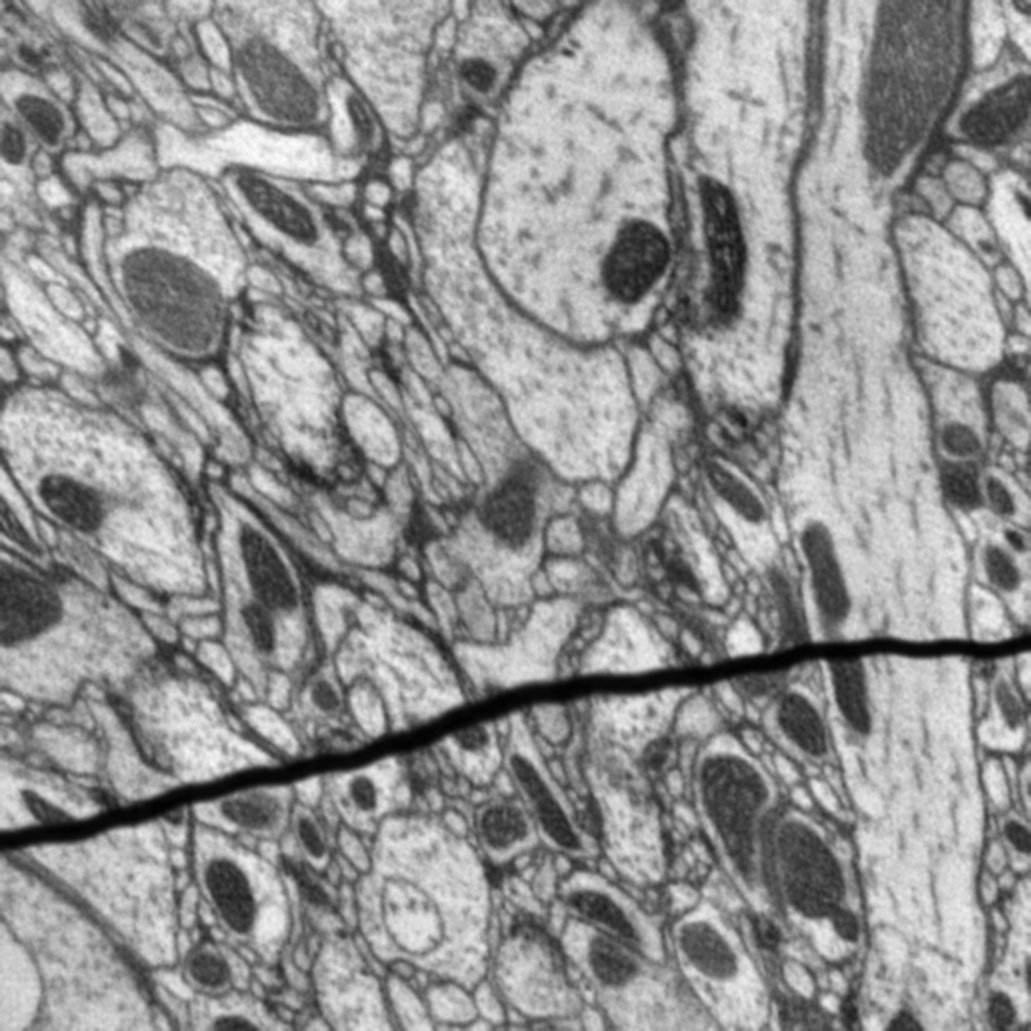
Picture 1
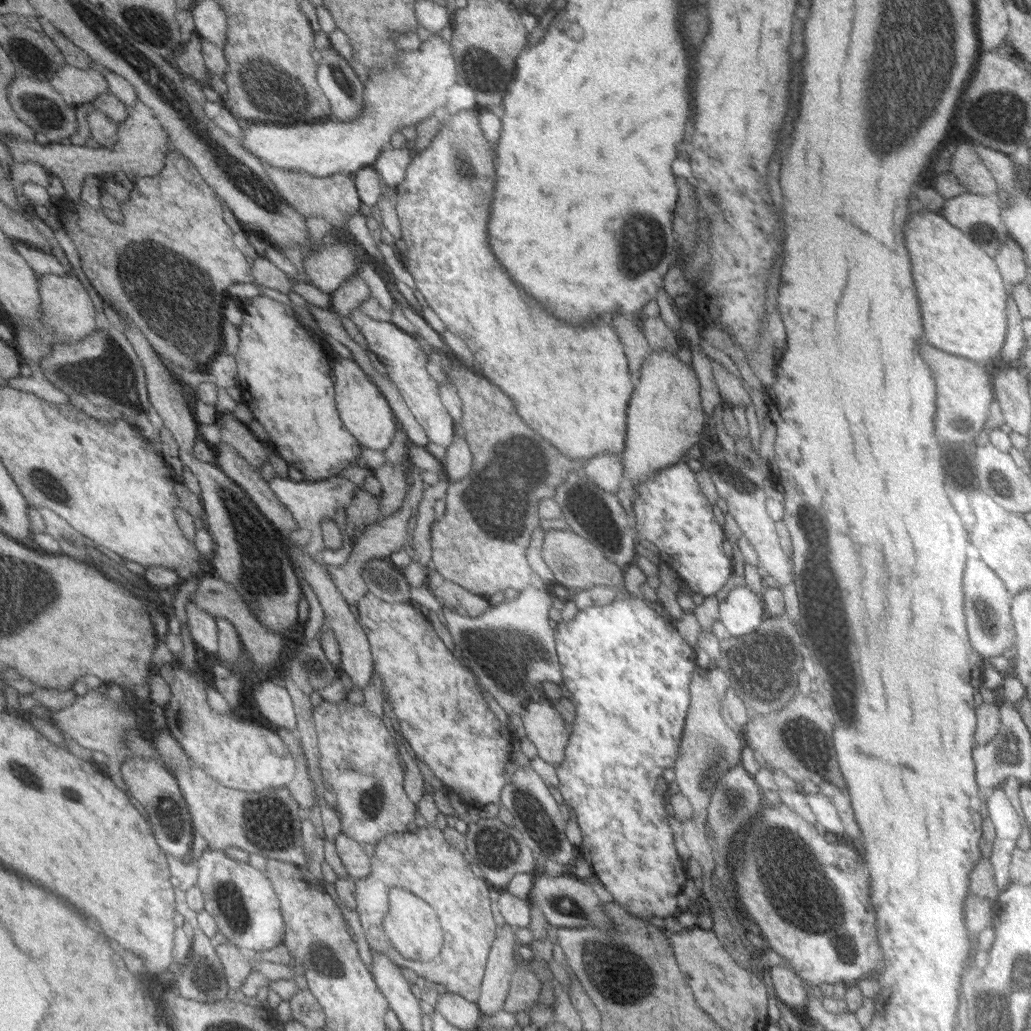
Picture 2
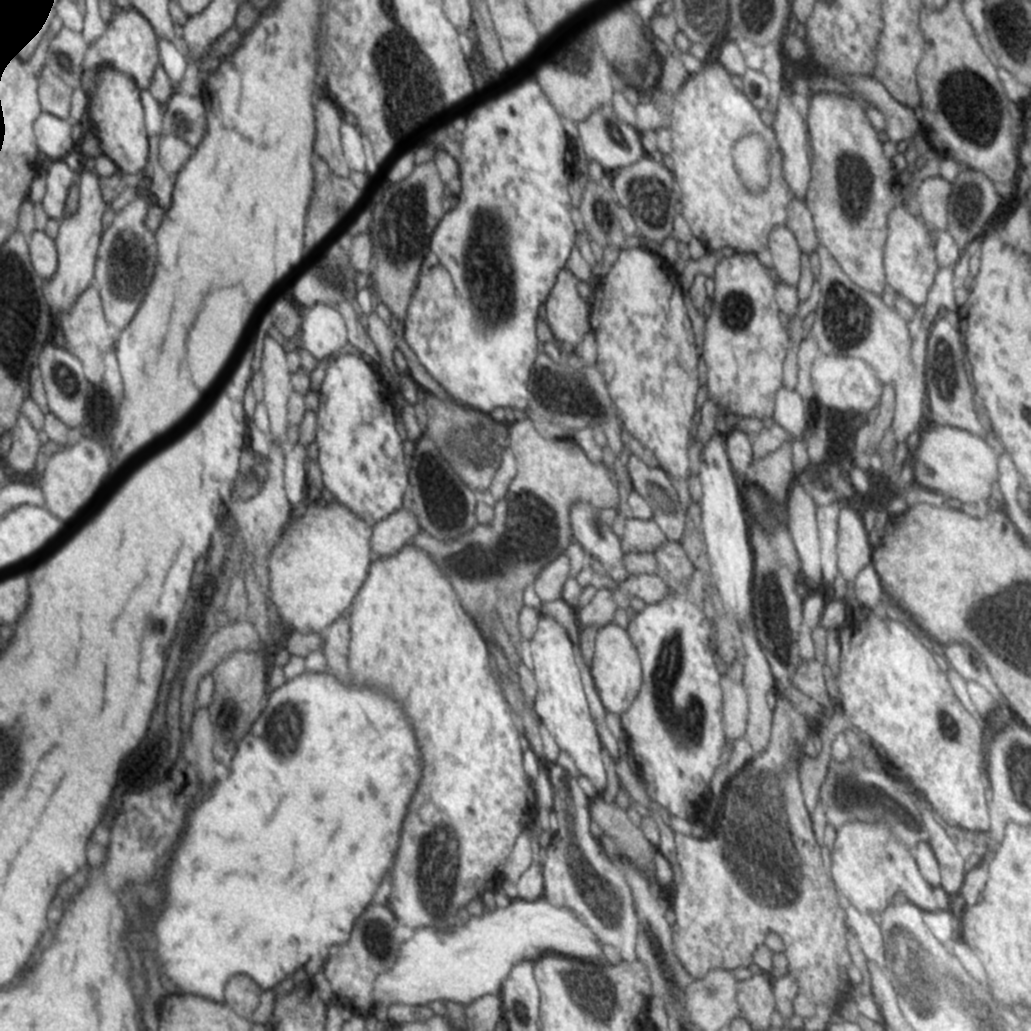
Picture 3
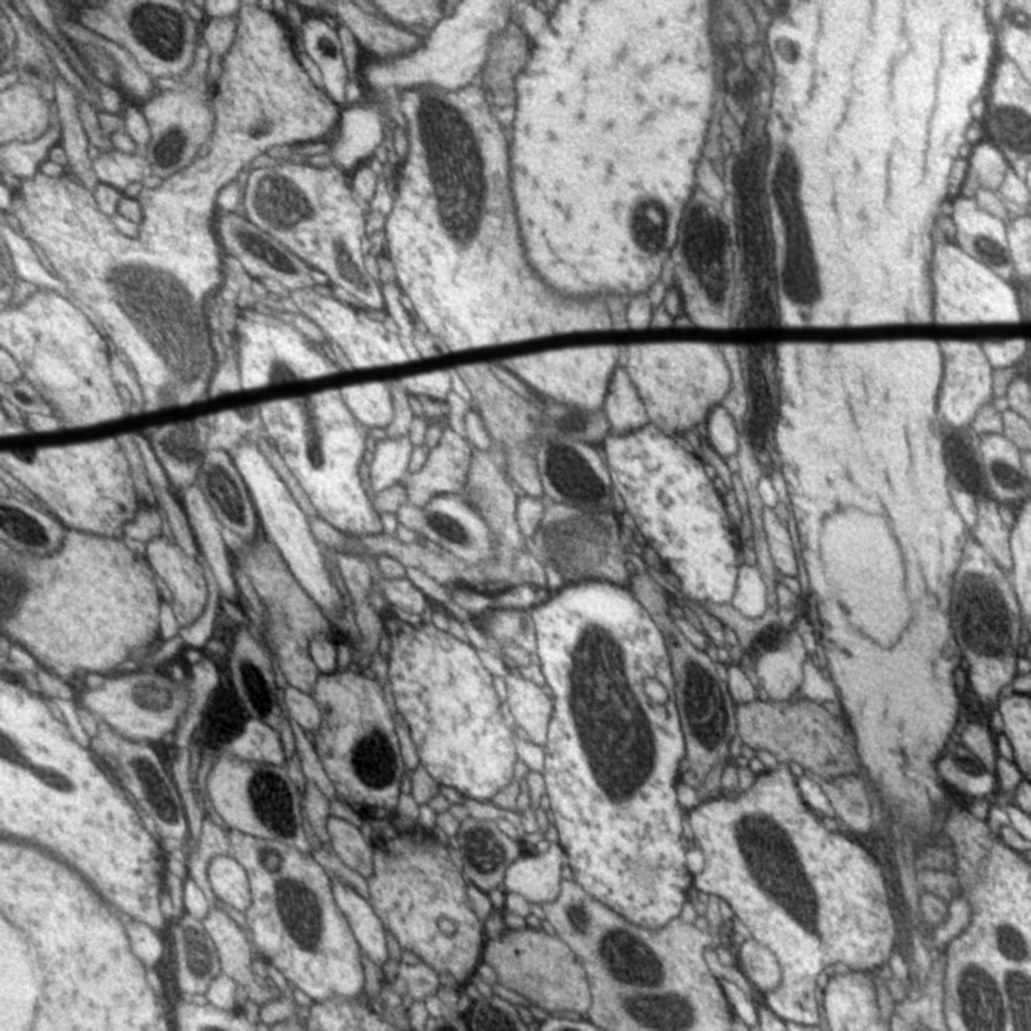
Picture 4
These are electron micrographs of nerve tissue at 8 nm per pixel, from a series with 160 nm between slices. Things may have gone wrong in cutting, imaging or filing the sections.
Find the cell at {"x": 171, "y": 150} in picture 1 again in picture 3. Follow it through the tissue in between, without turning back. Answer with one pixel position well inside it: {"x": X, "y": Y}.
{"x": 467, "y": 961}

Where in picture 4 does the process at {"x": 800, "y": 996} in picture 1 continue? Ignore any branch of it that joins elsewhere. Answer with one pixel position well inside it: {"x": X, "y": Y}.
{"x": 759, "y": 965}

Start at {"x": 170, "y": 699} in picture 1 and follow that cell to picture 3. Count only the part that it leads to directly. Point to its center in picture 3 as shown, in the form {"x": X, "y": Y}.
{"x": 841, "y": 382}

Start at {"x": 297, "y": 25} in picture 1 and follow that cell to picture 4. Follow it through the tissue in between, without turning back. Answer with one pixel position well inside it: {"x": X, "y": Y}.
{"x": 153, "y": 294}

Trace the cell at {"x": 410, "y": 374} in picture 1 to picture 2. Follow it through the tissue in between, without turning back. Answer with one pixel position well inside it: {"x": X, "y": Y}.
{"x": 402, "y": 354}

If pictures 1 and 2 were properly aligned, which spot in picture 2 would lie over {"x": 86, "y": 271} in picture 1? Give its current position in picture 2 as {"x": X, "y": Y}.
{"x": 85, "y": 266}

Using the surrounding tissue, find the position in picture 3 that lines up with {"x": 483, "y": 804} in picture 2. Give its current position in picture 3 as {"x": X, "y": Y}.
{"x": 642, "y": 250}

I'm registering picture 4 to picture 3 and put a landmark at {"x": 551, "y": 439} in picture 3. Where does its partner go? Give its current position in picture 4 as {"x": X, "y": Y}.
{"x": 504, "y": 585}

